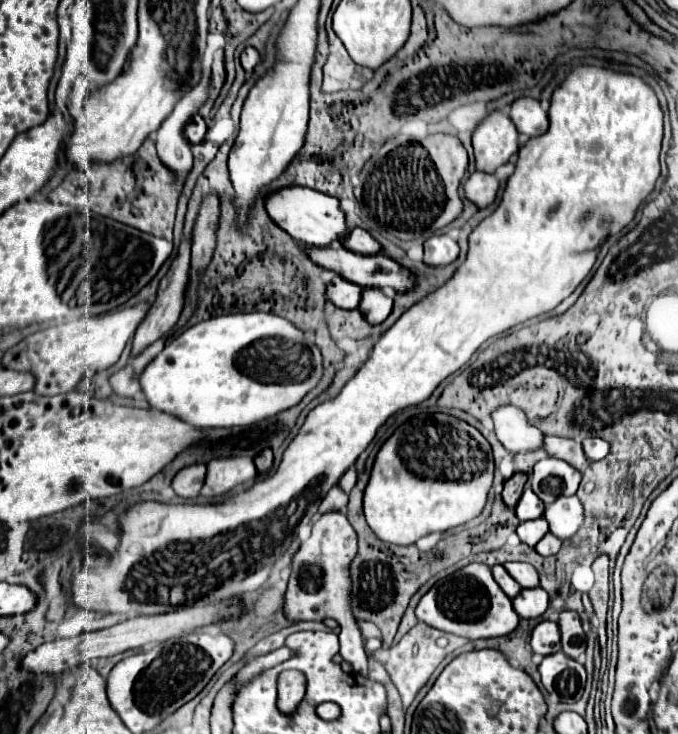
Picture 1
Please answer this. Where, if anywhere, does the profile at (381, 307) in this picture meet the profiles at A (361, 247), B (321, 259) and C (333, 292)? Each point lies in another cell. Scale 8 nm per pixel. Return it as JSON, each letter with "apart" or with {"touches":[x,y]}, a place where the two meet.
{"A":"apart","B":{"touches":[373,286]},"C":{"touches":[360,297]}}

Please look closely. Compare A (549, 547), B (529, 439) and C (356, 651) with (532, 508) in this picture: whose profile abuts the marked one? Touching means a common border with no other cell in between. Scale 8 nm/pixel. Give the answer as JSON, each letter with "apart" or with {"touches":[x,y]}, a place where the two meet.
{"A":"apart","B":"apart","C":"apart"}

